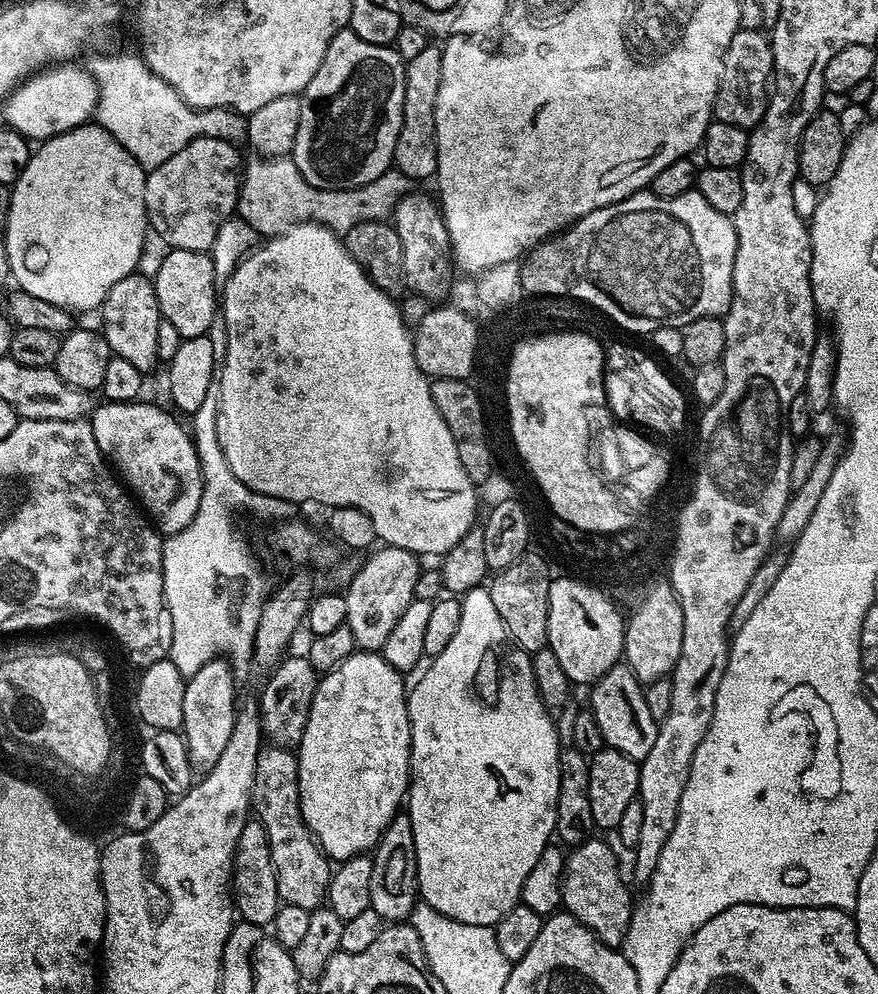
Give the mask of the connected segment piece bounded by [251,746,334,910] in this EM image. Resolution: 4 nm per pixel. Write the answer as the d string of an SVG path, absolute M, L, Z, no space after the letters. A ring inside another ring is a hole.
M264 746L260 749L257 760L257 769L254 771L254 782L251 797L251 811L260 819L264 827L266 847L270 850L272 865L276 871L278 882L278 894L283 903L290 906L302 906L313 910L321 907L328 899L328 887L332 881L334 871L329 857L316 842L316 837L306 826L300 809L300 787L298 786L298 762L297 753L291 748L277 748L275 746Z

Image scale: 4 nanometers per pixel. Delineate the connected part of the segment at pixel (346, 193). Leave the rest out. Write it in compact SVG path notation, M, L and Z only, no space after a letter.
M256 158L253 161L253 164L249 168L247 165L242 172L238 216L264 238L276 236L292 224L309 222L324 224L333 232L343 234L350 231L356 224L361 224L367 220L387 221L395 210L397 202L410 190L408 177L395 170L384 172L378 178L374 178L374 182L370 182L366 186L337 189L319 188L318 186L310 186L310 182L306 182L306 178L302 178L298 166L290 158Z

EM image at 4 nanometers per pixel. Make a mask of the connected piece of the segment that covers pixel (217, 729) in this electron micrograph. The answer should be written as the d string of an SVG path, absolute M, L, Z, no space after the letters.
M217 658L206 662L193 676L184 681L182 694L182 735L188 747L193 769L208 773L222 755L234 730L238 695L233 665L227 659Z

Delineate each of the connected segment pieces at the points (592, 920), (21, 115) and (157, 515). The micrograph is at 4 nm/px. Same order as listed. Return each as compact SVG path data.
M586 839L567 853L564 862L562 908L574 918L578 918L578 922L589 928L603 944L619 949L632 921L634 899L632 900L631 894L628 893L628 884L620 873L615 850L606 841L596 839Z
M76 62L53 64L21 80L3 101L3 123L32 142L43 142L89 123L96 111L100 89L96 87L96 78L91 71L78 65Z
M97 403L90 413L90 423L100 453L130 489L156 531L170 537L178 534L178 530L186 530L186 526L194 522L204 479L196 445L192 443L185 425L183 428L167 407L144 403Z

